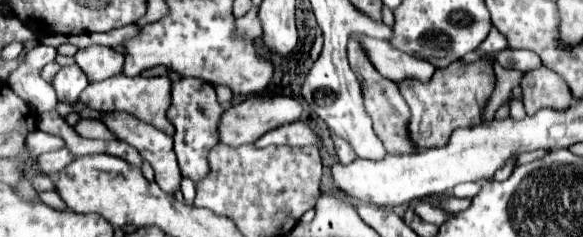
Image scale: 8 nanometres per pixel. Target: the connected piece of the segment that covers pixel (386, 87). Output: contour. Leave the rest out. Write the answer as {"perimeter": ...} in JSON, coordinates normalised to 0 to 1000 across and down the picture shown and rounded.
{"perimeter":[[[600,156],[597,173],[597,257],[604,300],[611,308],[617,359],[621,359],[621,392],[624,392],[624,451],[631,468],[631,485],[638,494],[642,519],[642,553],[648,561],[652,595],[659,603],[662,637],[672,654],[700,654],[710,646],[714,620],[710,603],[703,603],[703,561],[700,561],[700,502],[703,502],[703,460],[696,451],[696,426],[690,409],[690,392],[683,384],[683,359],[662,325],[655,325],[642,274],[635,266],[635,249],[628,249],[628,215],[621,215],[621,190]]]}

